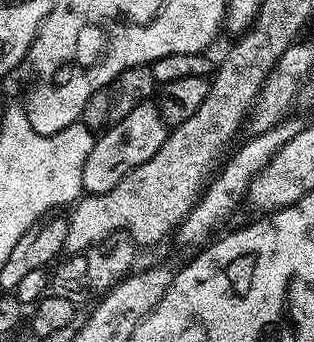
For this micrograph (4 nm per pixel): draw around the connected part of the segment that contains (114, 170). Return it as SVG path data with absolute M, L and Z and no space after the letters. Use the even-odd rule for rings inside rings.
M149 100L138 104L130 116L122 116L122 120L111 123L93 141L90 156L86 156L86 164L82 168L82 184L84 194L105 194L110 192L134 168L146 164L158 148L167 140L170 128L162 120L155 101Z

